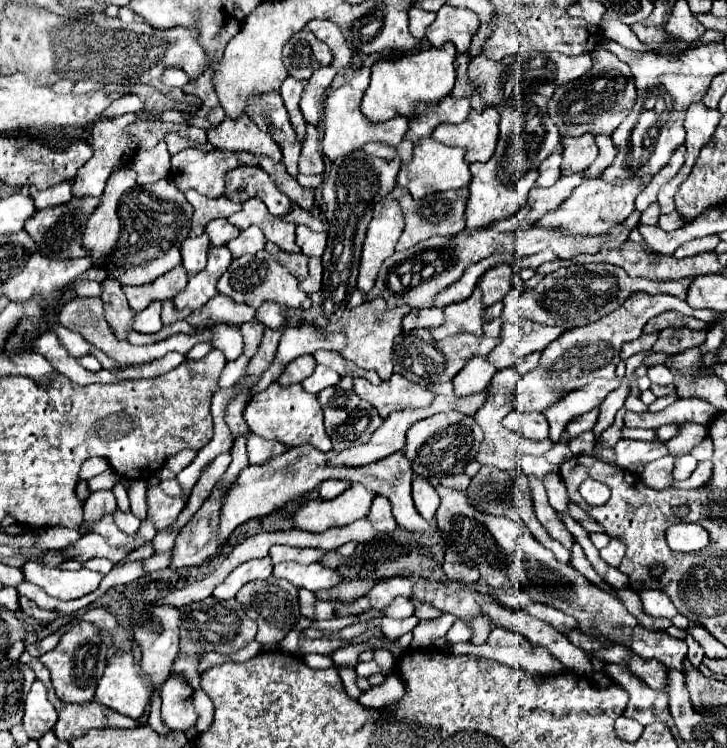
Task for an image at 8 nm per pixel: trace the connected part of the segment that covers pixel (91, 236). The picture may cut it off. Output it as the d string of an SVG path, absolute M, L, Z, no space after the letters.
M125 167L123 171L115 171L111 179L107 179L103 201L87 221L87 229L83 235L83 247L91 249L91 259L95 267L107 267L107 277L117 279L121 285L145 285L153 283L157 277L165 275L173 267L181 263L181 243L191 233L191 215L193 207L187 203L185 195L175 187L171 179L161 179L147 187L139 187L135 181L135 171Z

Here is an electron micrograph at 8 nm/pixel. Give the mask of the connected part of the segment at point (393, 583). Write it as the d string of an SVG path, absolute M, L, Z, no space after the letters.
M391 577L391 579L381 579L371 587L367 593L367 599L373 609L383 609L387 607L397 595L411 597L413 595L413 581L407 577Z

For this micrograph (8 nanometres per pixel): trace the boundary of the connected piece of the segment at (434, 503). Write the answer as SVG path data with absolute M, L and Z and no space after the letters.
M419 475L413 477L413 501L415 501L417 511L427 521L431 521L435 517L435 511L439 507L439 495L425 477L419 477Z

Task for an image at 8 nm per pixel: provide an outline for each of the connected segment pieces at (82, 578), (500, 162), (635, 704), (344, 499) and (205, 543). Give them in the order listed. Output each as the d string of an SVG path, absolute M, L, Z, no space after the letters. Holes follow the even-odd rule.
M27 561L23 567L23 575L27 581L39 585L47 595L57 599L79 599L83 595L93 593L103 575L89 571L89 569L77 569L77 571L63 571L59 567L45 567L37 561Z
M535 97L533 111L497 107L501 113L499 121L499 143L493 157L485 163L471 163L471 195L465 209L465 229L487 229L487 223L495 219L507 219L515 215L525 203L527 193L537 181L537 169L543 159L547 159L559 147L559 131L547 115L547 99ZM539 119L539 125L531 125Z
M609 665L609 677L623 685L629 693L629 705L625 709L625 717L639 721L641 725L649 725L653 721L667 723L670 720L668 694L649 689L647 684L629 673L627 665Z
M355 483L335 499L313 499L301 503L293 513L293 525L311 533L349 525L367 515L373 497L375 495L369 489Z
M211 493L203 507L193 515L193 519L179 533L173 547L173 569L201 565L219 547L219 507L223 507L223 495ZM207 513L207 517L201 517Z

